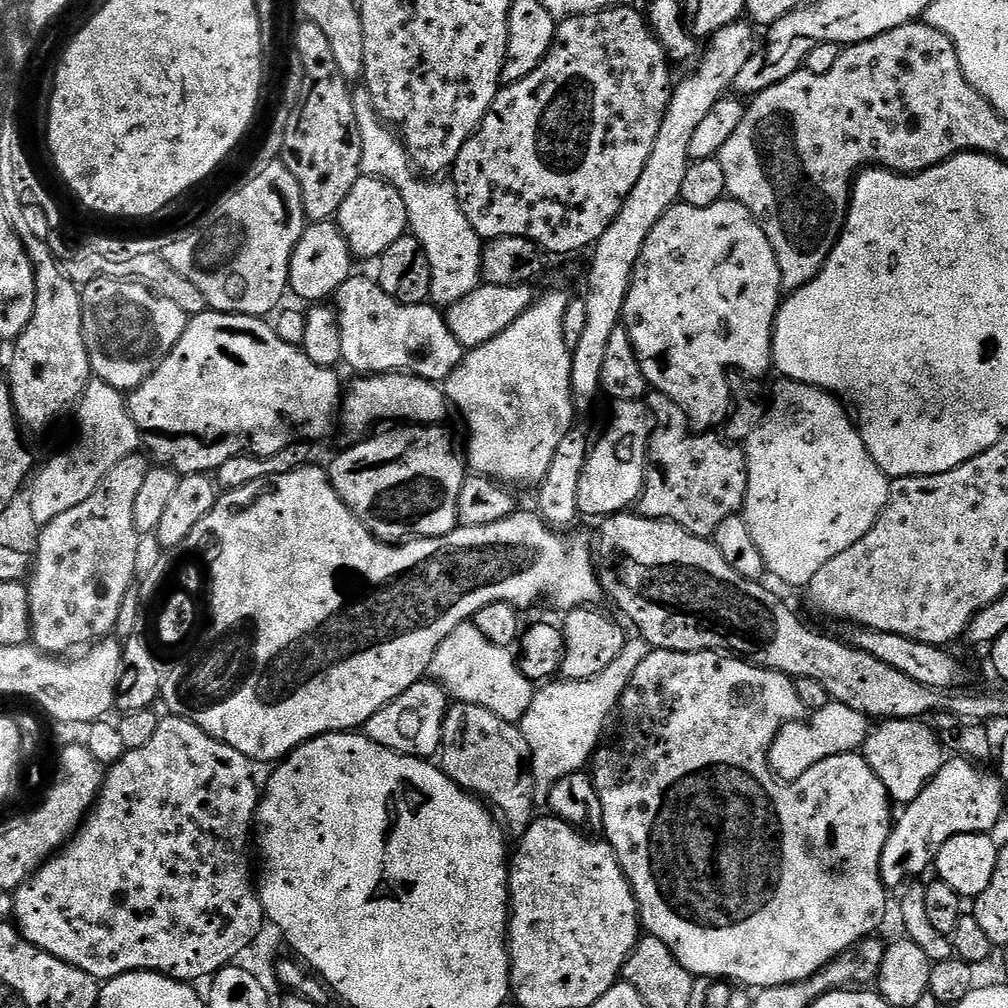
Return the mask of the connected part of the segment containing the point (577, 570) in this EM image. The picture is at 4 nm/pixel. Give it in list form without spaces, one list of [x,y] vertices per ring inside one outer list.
[[[305,466],[303,468],[295,468],[290,474],[282,474],[281,476],[271,477],[263,485],[264,493],[253,502],[249,508],[244,508],[241,512],[236,512],[236,499],[238,499],[235,492],[224,492],[223,495],[217,499],[216,505],[210,510],[210,514],[206,514],[206,518],[202,518],[202,522],[198,522],[198,526],[194,526],[194,530],[190,534],[190,538],[186,538],[188,544],[192,544],[192,548],[196,548],[196,544],[200,544],[200,548],[204,548],[204,552],[212,552],[212,566],[213,575],[216,576],[216,605],[217,615],[224,612],[224,616],[232,616],[232,612],[240,612],[240,604],[244,604],[244,612],[256,612],[256,616],[260,616],[260,668],[256,668],[256,676],[249,680],[247,688],[244,692],[240,692],[240,696],[236,696],[236,700],[228,700],[228,704],[224,704],[224,708],[212,708],[212,712],[208,712],[208,716],[200,716],[200,721],[196,723],[199,728],[206,734],[210,734],[215,740],[220,740],[226,746],[234,746],[234,750],[238,750],[238,754],[246,754],[246,758],[253,762],[259,760],[272,760],[271,762],[279,762],[288,755],[289,752],[299,748],[300,745],[305,744],[307,740],[311,740],[314,736],[324,736],[327,732],[347,732],[349,730],[363,729],[364,725],[368,723],[368,719],[374,714],[378,714],[378,710],[382,710],[394,698],[398,698],[406,690],[410,690],[410,686],[420,683],[425,679],[430,662],[434,658],[434,650],[438,650],[438,646],[442,642],[442,638],[446,638],[452,633],[460,624],[467,624],[477,614],[478,610],[482,610],[482,606],[490,606],[494,602],[506,602],[512,604],[517,610],[525,610],[531,604],[536,604],[540,599],[549,600],[556,608],[564,608],[563,610],[571,610],[574,608],[586,608],[589,606],[599,605],[602,597],[602,585],[597,572],[592,564],[588,561],[588,540],[584,536],[563,536],[563,531],[557,530],[553,525],[549,524],[543,516],[537,514],[535,511],[523,512],[517,510],[511,516],[502,518],[502,522],[494,522],[490,526],[474,526],[473,528],[466,528],[457,526],[453,532],[445,536],[435,536],[429,540],[423,538],[413,538],[407,542],[401,542],[397,545],[389,544],[386,540],[377,540],[374,533],[365,526],[356,515],[349,510],[346,502],[334,490],[329,473],[324,472],[320,468],[312,468],[313,466]]]

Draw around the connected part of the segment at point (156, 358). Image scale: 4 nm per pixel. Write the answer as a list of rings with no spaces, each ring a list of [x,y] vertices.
[[[103,278],[83,285],[81,312],[92,375],[121,394],[142,386],[154,374],[157,364],[182,338],[190,319],[170,298],[155,296],[145,284]]]

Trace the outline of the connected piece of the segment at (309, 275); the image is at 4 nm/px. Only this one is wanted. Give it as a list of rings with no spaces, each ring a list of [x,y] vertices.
[[[332,220],[309,223],[290,260],[288,287],[291,295],[296,295],[300,300],[309,300],[307,303],[312,306],[331,301],[342,284],[354,274],[352,263],[352,247],[348,245],[339,223]]]

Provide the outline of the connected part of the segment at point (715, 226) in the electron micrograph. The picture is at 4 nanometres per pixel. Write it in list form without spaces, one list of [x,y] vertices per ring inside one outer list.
[[[725,198],[719,200],[714,206],[690,206],[683,202],[672,205],[662,218],[650,230],[650,238],[642,246],[642,254],[636,263],[636,269],[630,282],[630,290],[626,294],[624,303],[624,315],[622,317],[623,327],[627,328],[632,345],[636,351],[638,362],[642,366],[642,372],[649,385],[655,391],[666,394],[682,411],[688,415],[688,423],[696,430],[716,430],[725,423],[734,408],[732,400],[732,380],[728,377],[731,368],[737,368],[740,372],[749,372],[752,376],[764,376],[769,371],[773,371],[772,362],[772,331],[776,325],[776,315],[782,303],[782,289],[780,286],[780,267],[778,258],[758,222],[738,201]]]

